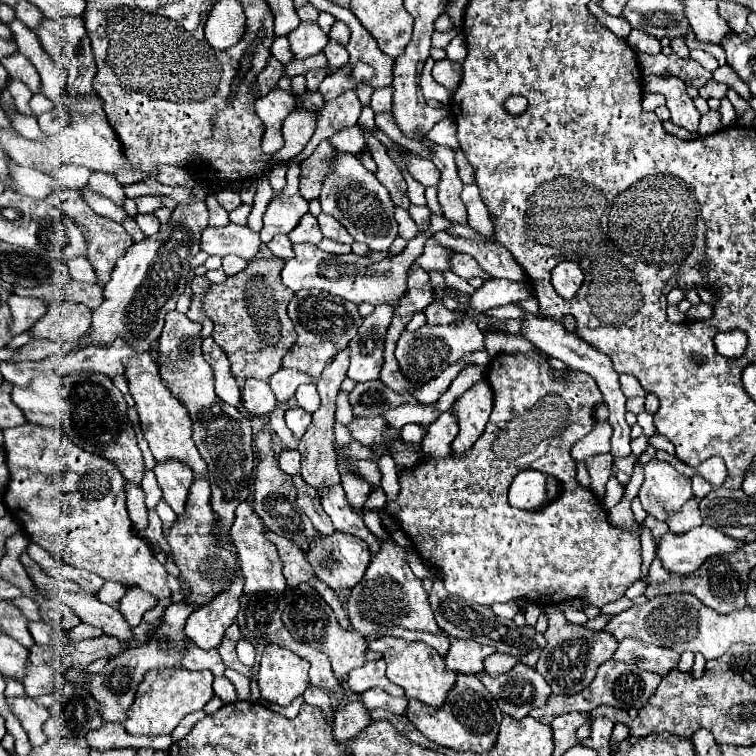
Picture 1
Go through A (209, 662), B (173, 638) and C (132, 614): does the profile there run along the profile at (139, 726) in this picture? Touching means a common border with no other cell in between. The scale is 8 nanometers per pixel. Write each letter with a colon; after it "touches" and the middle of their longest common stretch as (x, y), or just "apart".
A: touches (198, 670)
B: touches (140, 683)
C: apart

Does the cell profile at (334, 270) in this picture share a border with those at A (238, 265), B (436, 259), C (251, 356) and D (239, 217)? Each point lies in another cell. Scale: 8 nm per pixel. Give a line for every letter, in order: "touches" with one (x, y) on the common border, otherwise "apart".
A: apart
B: touches (422, 248)
C: touches (282, 281)
D: apart

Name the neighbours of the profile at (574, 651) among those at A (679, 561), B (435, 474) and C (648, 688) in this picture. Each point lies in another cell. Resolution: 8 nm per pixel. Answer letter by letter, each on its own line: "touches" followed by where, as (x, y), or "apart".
A: apart
B: touches (550, 604)
C: touches (585, 686)

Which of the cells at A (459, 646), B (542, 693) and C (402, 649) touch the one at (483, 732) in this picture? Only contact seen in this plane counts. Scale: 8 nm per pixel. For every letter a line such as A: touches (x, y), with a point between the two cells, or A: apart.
A: touches (466, 673)
B: touches (489, 692)
C: touches (444, 701)

